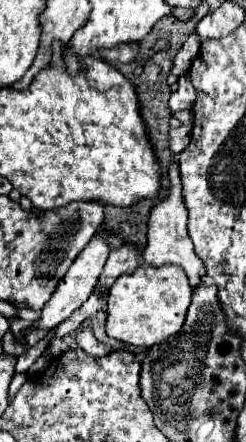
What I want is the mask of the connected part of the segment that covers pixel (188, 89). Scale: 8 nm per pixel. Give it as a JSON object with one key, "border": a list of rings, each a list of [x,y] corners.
{"border":[[[182,75],[182,77],[178,79],[178,83],[180,83],[178,91],[172,93],[170,103],[168,103],[168,107],[170,107],[172,113],[174,113],[174,111],[180,111],[180,109],[192,109],[192,103],[194,103],[194,97],[196,97],[194,87],[190,85],[188,75]]]}

